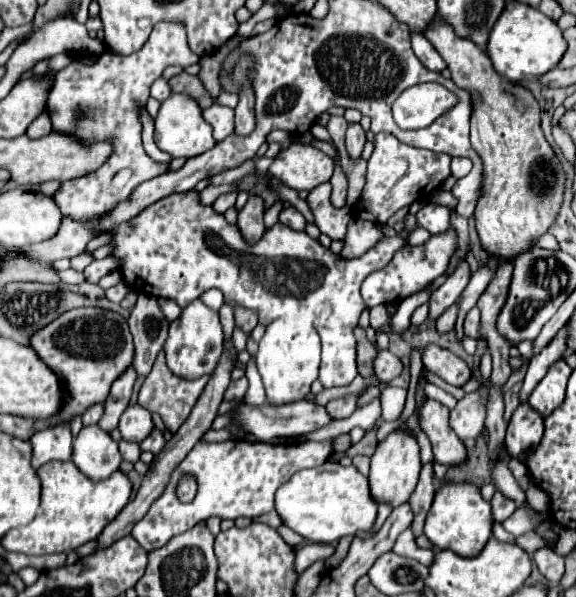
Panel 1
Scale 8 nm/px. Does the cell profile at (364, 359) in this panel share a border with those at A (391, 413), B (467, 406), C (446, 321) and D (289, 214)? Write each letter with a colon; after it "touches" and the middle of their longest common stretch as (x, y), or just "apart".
A: apart
B: apart
C: apart
D: apart

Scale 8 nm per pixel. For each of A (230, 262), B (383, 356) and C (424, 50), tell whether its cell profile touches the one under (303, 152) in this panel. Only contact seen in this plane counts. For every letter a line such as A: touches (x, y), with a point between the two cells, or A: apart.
A: apart
B: apart
C: apart

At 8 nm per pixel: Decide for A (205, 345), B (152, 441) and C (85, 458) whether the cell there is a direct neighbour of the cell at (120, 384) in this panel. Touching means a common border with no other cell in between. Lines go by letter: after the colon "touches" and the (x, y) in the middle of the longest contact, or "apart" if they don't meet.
A: apart
B: apart
C: touches (102, 429)

